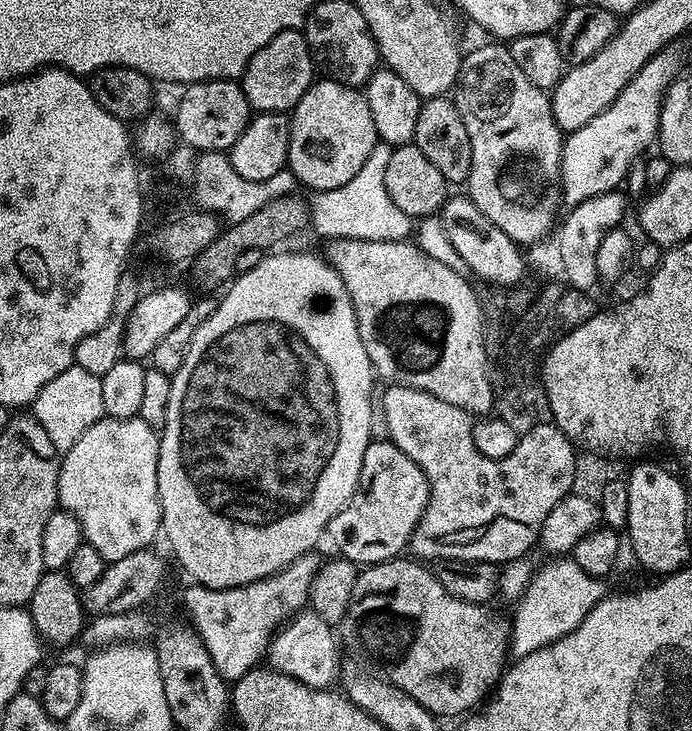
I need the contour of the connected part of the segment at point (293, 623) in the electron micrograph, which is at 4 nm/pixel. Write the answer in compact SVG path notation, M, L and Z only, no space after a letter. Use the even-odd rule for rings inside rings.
M301 610L273 636L268 645L266 660L277 672L292 676L298 682L312 688L331 689L337 683L338 673L342 668L340 656L336 653L336 644L338 648L333 625L327 624L317 612Z

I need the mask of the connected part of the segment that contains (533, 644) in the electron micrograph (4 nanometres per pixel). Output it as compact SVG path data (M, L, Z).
M552 558L547 562L545 568L535 569L527 590L515 605L516 613L510 616L510 652L513 657L534 654L534 650L545 648L570 634L606 594L605 581L586 574L578 562L570 558Z

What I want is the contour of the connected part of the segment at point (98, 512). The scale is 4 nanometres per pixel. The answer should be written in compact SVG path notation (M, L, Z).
M104 416L103 419L94 422L92 426L70 448L63 453L60 462L60 473L58 474L58 504L61 509L70 514L74 514L74 518L78 518L78 522L82 526L82 534L85 541L94 546L94 550L98 550L98 554L102 554L102 558L108 564L116 563L119 559L133 554L135 551L151 549L162 532L162 517L160 515L160 495L158 494L158 458L160 457L160 437L157 429L146 426L146 422L142 422L139 416L130 418L129 420L116 420L113 416Z

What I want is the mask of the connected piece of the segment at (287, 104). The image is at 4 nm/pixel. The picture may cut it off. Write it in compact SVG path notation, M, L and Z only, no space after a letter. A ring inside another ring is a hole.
M291 28L280 32L244 67L242 87L246 94L246 102L253 113L283 112L291 113L296 104L306 94L306 90L314 82L314 65L312 55L303 31Z

